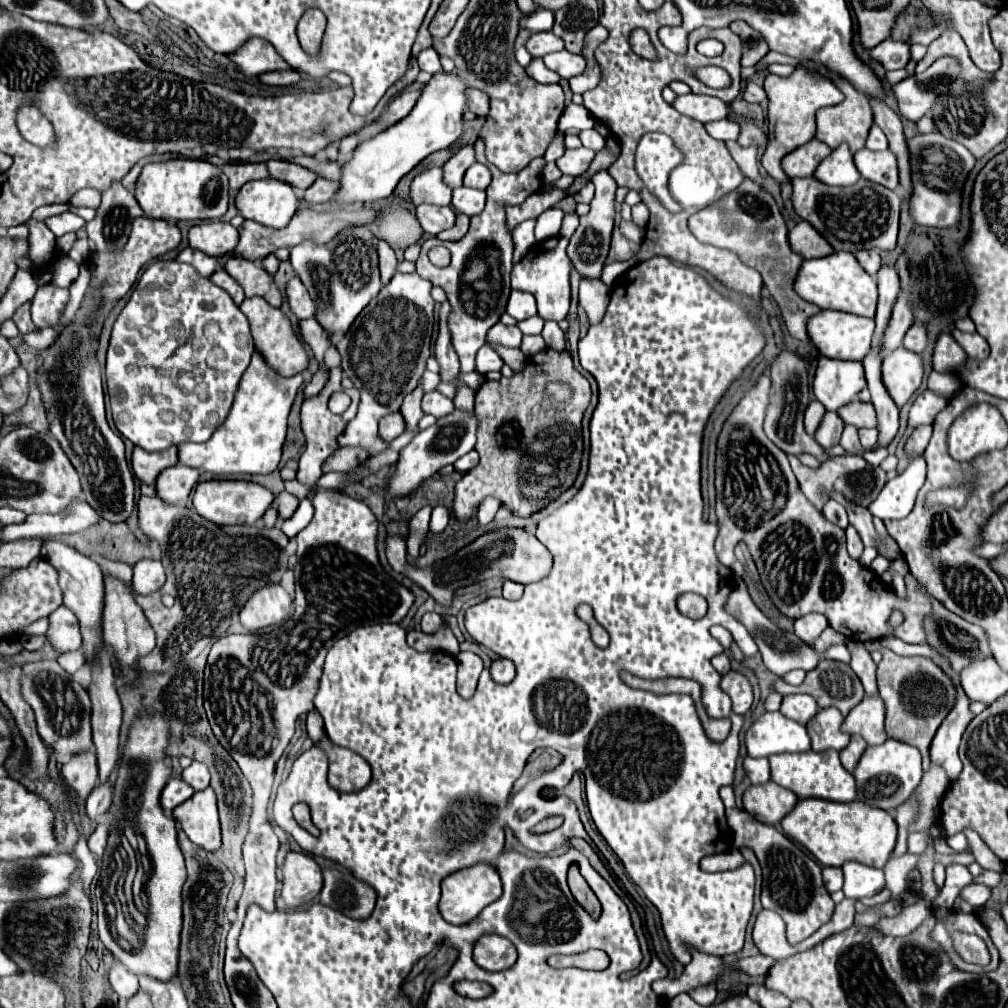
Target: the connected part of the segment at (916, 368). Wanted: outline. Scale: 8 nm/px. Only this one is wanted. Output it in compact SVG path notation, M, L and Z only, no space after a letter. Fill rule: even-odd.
M903 347L895 349L891 355L883 357L881 379L887 393L901 409L921 385L921 379L923 379L921 357Z

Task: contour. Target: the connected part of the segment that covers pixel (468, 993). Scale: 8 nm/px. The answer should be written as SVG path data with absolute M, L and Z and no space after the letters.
M457 981L455 983L455 991L463 997L487 997L491 995L493 987L491 985L483 985L479 981Z

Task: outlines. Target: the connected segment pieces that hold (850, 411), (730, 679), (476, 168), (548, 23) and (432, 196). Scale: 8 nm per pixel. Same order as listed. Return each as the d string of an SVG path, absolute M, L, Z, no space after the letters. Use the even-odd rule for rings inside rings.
M859 399L839 407L837 415L843 419L845 425L855 425L857 429L875 427L875 409L873 409L873 405L871 403L863 403Z
M729 671L727 675L723 675L721 689L731 697L733 713L743 715L749 711L749 707L753 703L753 691L751 691L751 685L745 675L741 675L739 671Z
M473 163L463 179L463 185L473 189L487 189L489 183L491 183L491 173L485 165L479 165L479 163Z
M539 7L535 13L523 15L521 27L527 27L533 33L537 33L537 31L551 31L551 27L553 27L553 13Z
M431 167L419 173L411 183L411 203L433 203L433 205L449 205L451 189L441 181L443 171L439 167Z

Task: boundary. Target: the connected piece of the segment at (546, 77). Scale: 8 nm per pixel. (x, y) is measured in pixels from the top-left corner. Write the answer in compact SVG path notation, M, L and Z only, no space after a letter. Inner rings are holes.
M537 57L537 59L533 59L529 65L527 65L527 75L529 77L533 77L535 81L539 81L539 83L559 83L559 75L555 75L553 71L549 71L547 67L545 67L545 63L543 63L543 59L541 57Z

